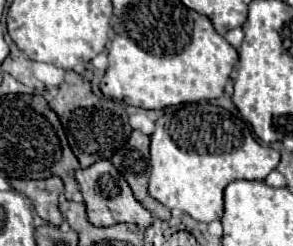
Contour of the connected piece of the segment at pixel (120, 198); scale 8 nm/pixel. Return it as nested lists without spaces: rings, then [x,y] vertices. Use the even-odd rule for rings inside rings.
[[[100,160],[88,168],[80,168],[76,172],[76,182],[80,184],[80,192],[84,196],[88,220],[94,226],[112,226],[120,222],[130,222],[140,228],[146,228],[152,224],[152,214],[134,198],[128,182],[122,178],[122,174],[114,168],[110,160]]]

